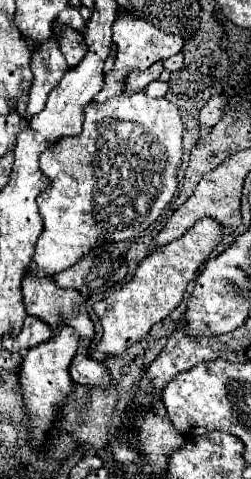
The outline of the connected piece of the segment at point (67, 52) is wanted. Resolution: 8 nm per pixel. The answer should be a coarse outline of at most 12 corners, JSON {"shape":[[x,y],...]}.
{"shape":[[55,26],[55,40],[67,66],[85,56],[81,32]]}

